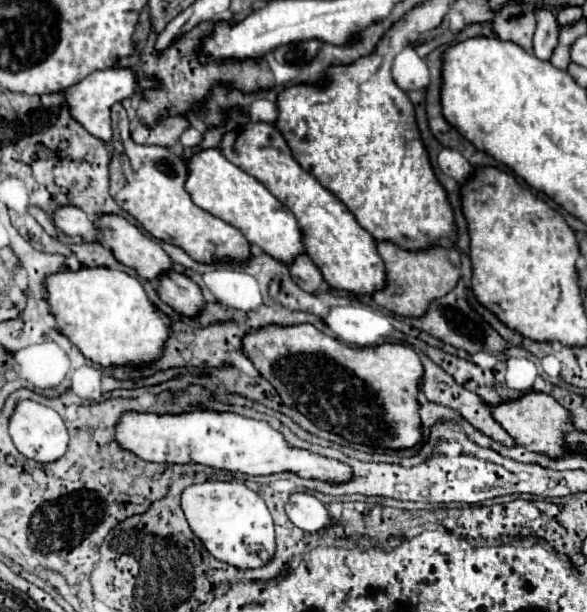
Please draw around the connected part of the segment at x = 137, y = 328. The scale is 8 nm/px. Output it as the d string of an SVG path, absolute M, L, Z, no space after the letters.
M80 268L46 278L48 304L64 336L102 368L154 364L170 336L170 326L160 316L142 284L122 270Z

